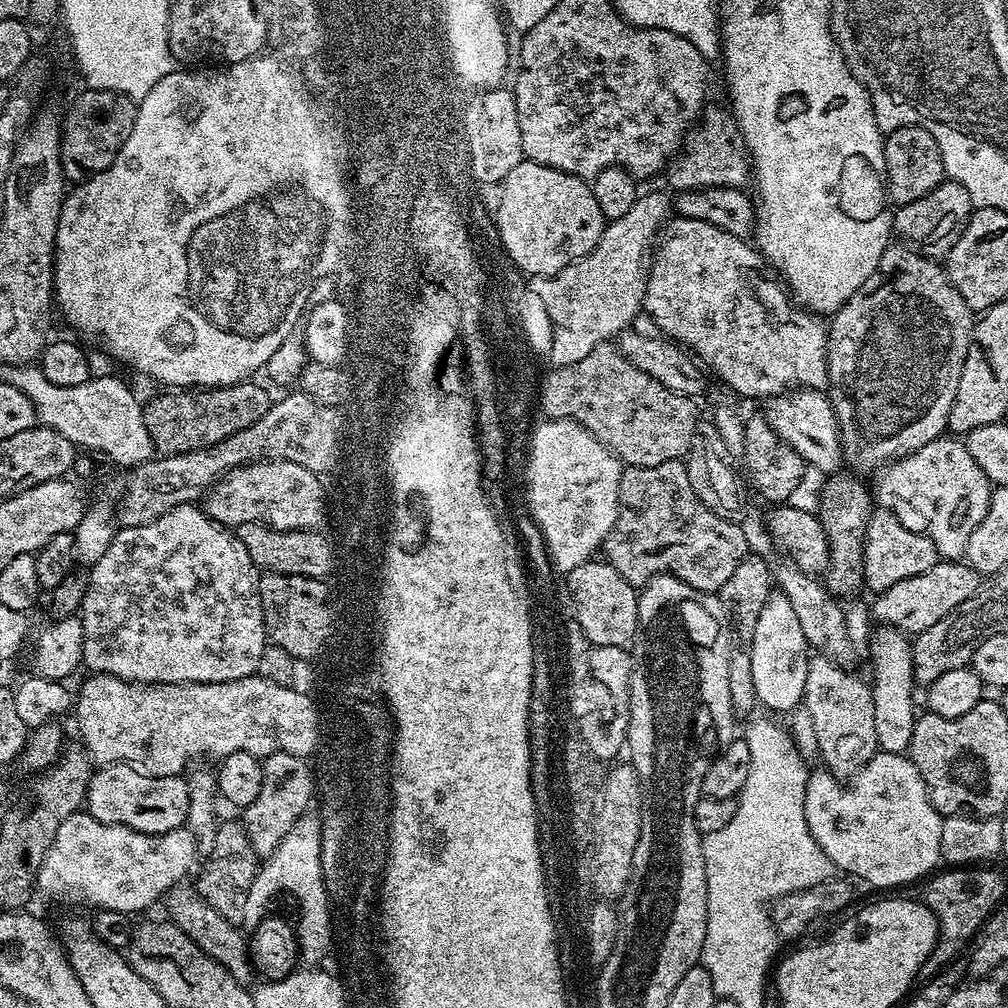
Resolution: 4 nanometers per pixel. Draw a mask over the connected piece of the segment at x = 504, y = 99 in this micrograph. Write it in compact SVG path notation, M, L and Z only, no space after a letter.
M493 92L486 98L475 100L473 104L468 116L468 132L472 143L473 168L476 168L476 174L480 176L477 182L480 186L499 185L506 178L506 174L510 174L510 170L514 170L514 166L518 166L524 159L522 132L518 130L516 97L511 92L507 95L504 92Z

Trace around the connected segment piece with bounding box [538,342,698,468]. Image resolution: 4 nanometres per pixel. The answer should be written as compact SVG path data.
M605 342L594 346L582 362L556 368L549 376L543 377L538 388L538 398L544 407L543 415L554 420L576 420L590 434L594 434L615 454L616 459L633 468L658 466L662 462L687 457L688 446L696 434L697 401L691 396L670 390L650 374L638 370L626 360L615 343Z

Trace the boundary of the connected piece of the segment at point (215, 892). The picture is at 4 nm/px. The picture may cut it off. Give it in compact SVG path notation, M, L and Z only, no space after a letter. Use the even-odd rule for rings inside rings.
M221 819L216 826L212 851L207 853L204 869L200 877L194 880L195 891L199 892L222 918L229 920L231 924L240 926L244 923L244 911L246 910L246 898L250 894L250 886L256 877L258 857L254 846L250 846L250 838L244 833L244 825L239 819Z

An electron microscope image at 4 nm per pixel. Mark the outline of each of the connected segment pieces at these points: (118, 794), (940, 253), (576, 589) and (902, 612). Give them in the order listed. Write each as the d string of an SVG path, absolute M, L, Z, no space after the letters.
M106 764L97 767L88 780L86 811L98 822L124 824L146 834L161 836L175 828L185 827L190 794L183 775L154 776L131 764Z
M945 178L937 188L930 190L930 194L918 198L918 202L901 204L895 209L894 232L901 241L915 246L924 255L944 258L954 242L962 238L962 230L966 230L973 211L970 194L966 194L966 186Z
M600 558L574 566L566 574L574 614L582 628L585 640L592 646L618 646L628 648L635 641L638 626L638 592L633 584L626 582L614 566Z
M941 559L926 574L914 574L914 578L902 578L890 590L879 593L872 604L872 616L880 626L891 626L905 634L915 634L934 626L934 622L942 622L950 610L962 606L966 598L970 598L982 587L981 573L969 568L967 563Z

